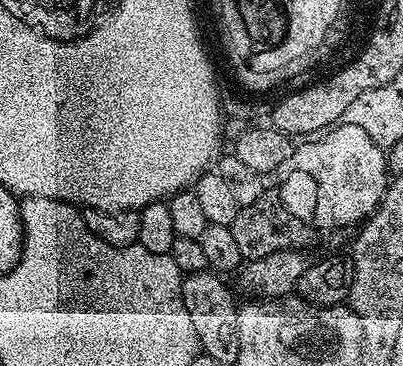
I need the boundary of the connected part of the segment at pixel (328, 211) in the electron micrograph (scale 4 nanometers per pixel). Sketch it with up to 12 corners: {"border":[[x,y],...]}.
{"border":[[343,122],[289,163],[326,165],[318,226],[361,224],[386,196],[387,152]]}

